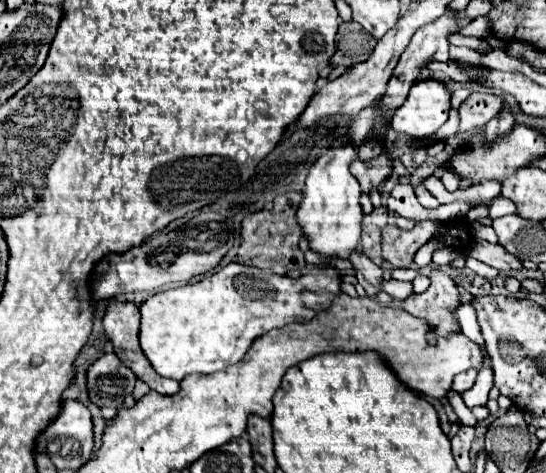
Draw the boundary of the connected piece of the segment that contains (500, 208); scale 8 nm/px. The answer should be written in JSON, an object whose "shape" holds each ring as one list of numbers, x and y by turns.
{"shape":[[498,197,498,199,490,199,490,201,484,201,484,205,490,207,490,217,496,219,496,217,502,217,502,215,508,215,508,213,516,213,516,207,512,201,508,201,506,197]]}

